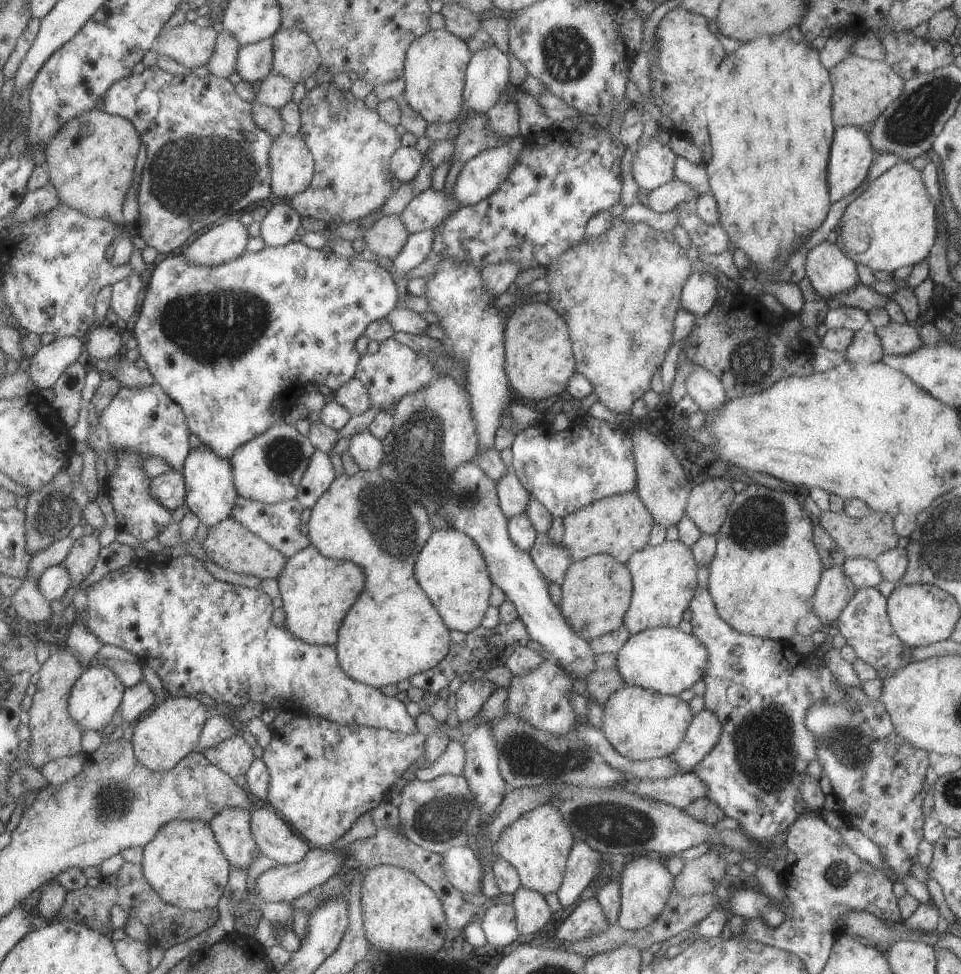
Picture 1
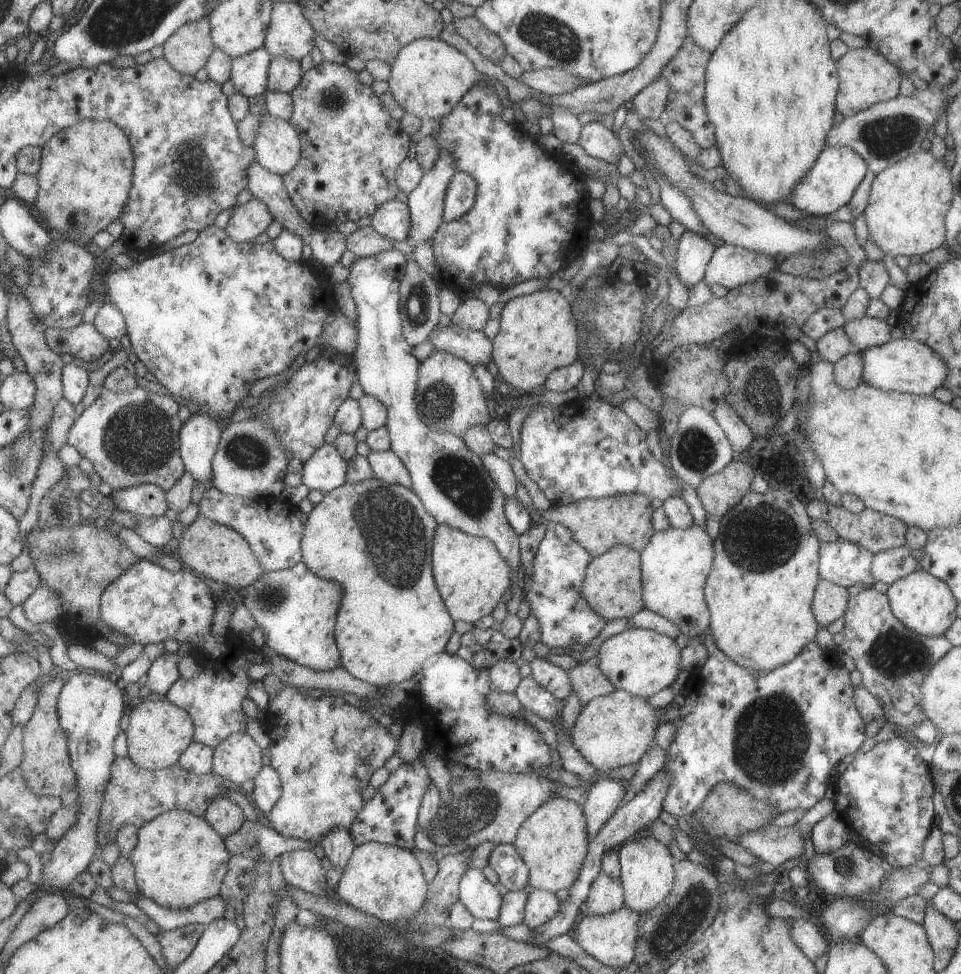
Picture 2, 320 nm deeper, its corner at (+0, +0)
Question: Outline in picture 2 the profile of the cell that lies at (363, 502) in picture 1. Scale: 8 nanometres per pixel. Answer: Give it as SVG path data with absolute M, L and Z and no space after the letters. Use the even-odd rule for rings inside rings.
M369 478L369 480L357 482L357 484L344 483L342 486L325 493L321 501L317 505L313 505L304 526L300 542L302 555L300 562L303 562L307 566L307 570L318 578L337 582L343 588L343 596L336 615L334 638L341 667L350 676L372 686L383 687L389 684L399 684L399 682L405 682L411 676L415 676L421 668L424 668L425 664L445 650L445 645L454 632L454 621L447 613L440 595L437 593L432 576L432 542L437 522L435 522L433 516L425 511L423 504L411 488L404 488L397 484L387 484L387 482L382 482L377 478Z

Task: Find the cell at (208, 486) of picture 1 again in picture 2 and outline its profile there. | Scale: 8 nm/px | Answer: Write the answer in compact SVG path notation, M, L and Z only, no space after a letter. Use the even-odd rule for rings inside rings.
M195 413L183 422L179 440L179 456L184 472L203 486L211 486L211 460L220 440L219 428L211 416Z

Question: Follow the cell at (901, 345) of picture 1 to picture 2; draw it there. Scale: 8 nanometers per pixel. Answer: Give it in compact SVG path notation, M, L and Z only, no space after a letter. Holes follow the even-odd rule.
M866 315L859 321L845 322L842 328L850 344L858 351L882 346L891 340L891 327L884 320L874 320Z

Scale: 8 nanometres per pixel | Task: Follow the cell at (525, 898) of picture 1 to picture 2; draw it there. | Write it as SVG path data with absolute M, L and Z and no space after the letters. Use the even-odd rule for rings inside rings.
M533 889L526 899L523 923L530 929L551 920L560 907L554 893L545 889Z

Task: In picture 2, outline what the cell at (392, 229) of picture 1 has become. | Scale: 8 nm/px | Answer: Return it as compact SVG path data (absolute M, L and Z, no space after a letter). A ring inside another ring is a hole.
M358 228L346 236L346 250L352 252L355 258L369 258L379 252L392 249L393 241L379 236L373 228Z

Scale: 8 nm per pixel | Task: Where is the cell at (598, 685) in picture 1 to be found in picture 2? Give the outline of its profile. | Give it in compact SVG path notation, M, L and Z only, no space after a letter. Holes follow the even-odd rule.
M596 657L578 661L567 674L572 693L577 694L581 706L585 706L595 697L610 694L615 690L599 670Z

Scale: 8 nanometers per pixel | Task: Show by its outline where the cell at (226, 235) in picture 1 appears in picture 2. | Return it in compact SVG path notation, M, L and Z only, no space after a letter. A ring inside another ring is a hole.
M251 197L245 204L233 207L224 232L233 242L253 241L272 221L273 218L269 210L263 206L263 202Z

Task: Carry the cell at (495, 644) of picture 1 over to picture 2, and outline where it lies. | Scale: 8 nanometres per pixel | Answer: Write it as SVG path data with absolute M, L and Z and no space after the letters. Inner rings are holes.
M472 627L461 634L456 656L469 662L475 670L489 669L499 660L516 664L524 662L521 652L524 648L518 638L507 639L497 628L477 629Z

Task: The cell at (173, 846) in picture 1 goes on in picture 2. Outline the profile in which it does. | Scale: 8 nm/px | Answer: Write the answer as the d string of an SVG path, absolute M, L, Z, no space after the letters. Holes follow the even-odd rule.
M169 810L160 813L150 822L136 830L137 842L128 860L134 869L134 878L139 893L154 904L165 909L186 910L199 902L218 895L225 877L230 855L222 837L204 820L186 811Z

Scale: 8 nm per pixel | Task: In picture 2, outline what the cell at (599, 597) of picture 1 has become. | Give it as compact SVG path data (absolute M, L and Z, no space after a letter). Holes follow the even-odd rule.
M617 544L599 557L593 557L585 568L581 584L581 596L589 608L605 622L629 618L644 608L641 598L641 574L639 553Z

